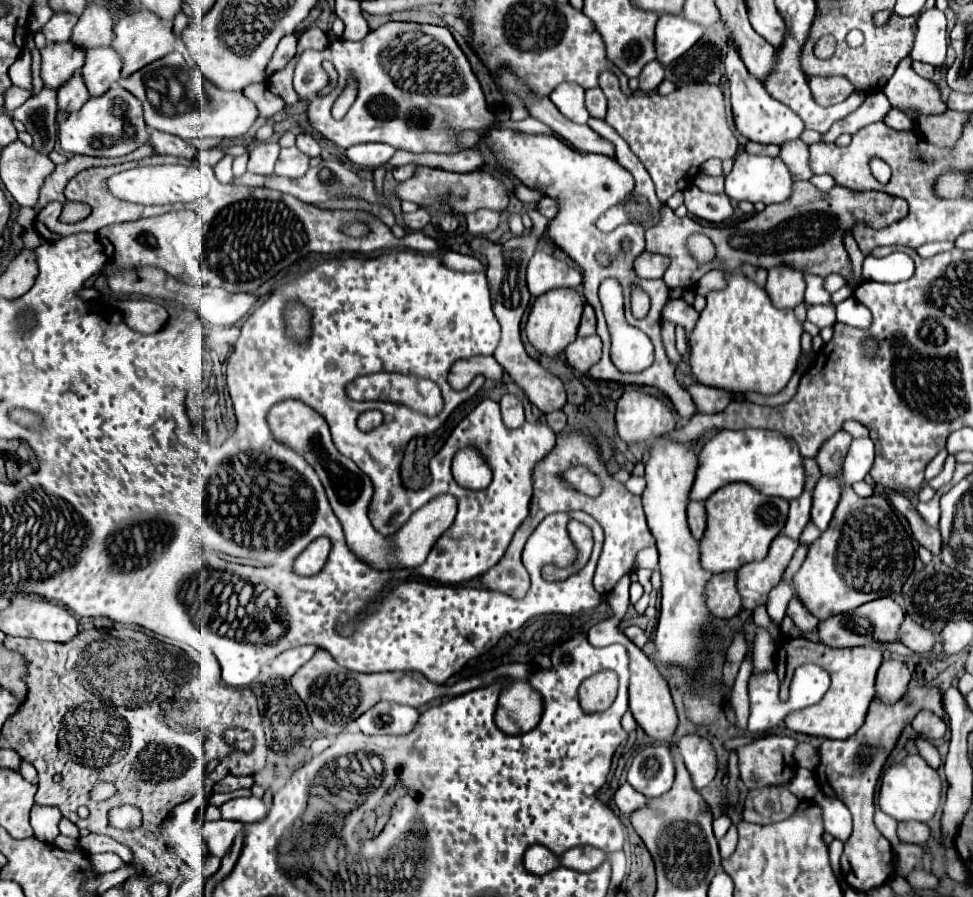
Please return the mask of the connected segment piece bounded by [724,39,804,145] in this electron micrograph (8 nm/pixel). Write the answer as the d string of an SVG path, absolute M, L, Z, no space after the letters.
M732 39L728 41L728 55L726 55L724 65L726 65L726 75L730 79L730 93L732 93L730 103L732 103L734 123L736 123L736 129L744 137L748 137L750 141L756 141L756 143L774 143L774 145L782 145L782 143L800 139L800 135L804 133L802 119L796 113L792 113L790 107L772 99L768 95L764 83L748 73L746 65L740 57L740 49Z

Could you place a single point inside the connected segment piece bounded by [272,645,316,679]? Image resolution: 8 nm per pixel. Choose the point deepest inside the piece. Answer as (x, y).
(285, 665)

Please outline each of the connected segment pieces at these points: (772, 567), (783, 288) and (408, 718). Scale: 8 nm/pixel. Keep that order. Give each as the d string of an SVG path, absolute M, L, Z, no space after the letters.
M778 535L772 541L770 553L764 561L746 563L738 569L738 591L742 595L744 609L754 611L756 607L766 605L768 591L780 583L796 549L798 541L788 539L786 535Z
M792 265L772 267L768 271L768 283L766 283L766 291L772 303L776 307L794 309L804 299L804 289L806 289L804 277L806 273Z
M380 701L356 719L366 735L404 735L414 729L420 713L408 705Z

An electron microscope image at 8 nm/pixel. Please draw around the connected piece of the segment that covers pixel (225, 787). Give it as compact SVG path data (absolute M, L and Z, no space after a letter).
M228 775L220 783L214 785L214 793L228 793L228 791L236 791L236 789L242 789L242 787L252 787L252 783L254 783L252 777Z

